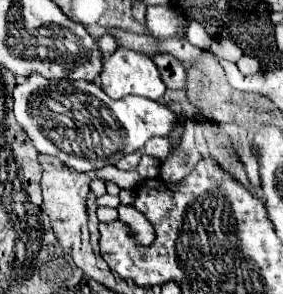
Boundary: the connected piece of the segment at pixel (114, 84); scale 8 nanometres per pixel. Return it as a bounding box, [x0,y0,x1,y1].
[101,48,167,100]

